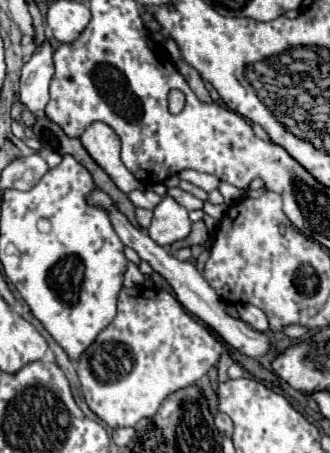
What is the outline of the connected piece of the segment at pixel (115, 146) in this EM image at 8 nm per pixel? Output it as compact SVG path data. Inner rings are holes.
M91 123L91 127L85 129L81 135L81 143L87 149L87 153L95 159L99 167L105 169L105 173L115 181L115 185L123 191L129 193L133 189L141 189L143 185L123 167L121 161L121 143L115 131L107 127L107 123Z

